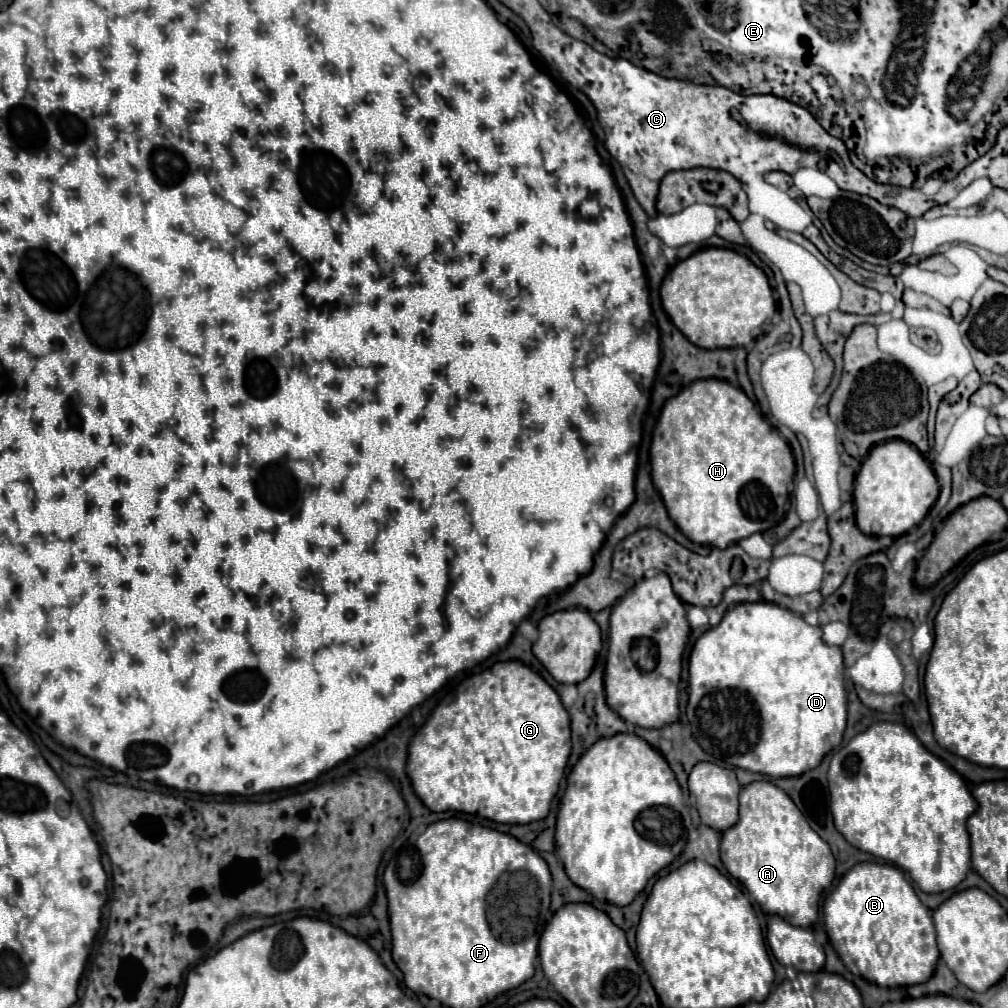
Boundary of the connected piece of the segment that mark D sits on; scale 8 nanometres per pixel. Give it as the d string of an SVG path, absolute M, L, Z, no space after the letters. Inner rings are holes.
M742 602L732 606L722 622L718 626L712 626L706 630L694 644L692 654L690 654L690 696L688 696L688 706L686 706L686 716L692 726L692 734L696 742L714 758L736 766L744 768L750 772L760 772L768 774L772 778L786 778L786 776L800 776L812 768L816 768L826 752L836 748L842 740L844 728L846 728L846 690L844 690L844 662L842 662L842 650L838 646L828 646L822 642L822 630L820 626L812 626L804 622L802 616L796 616L790 610L784 610L778 604L772 602Z

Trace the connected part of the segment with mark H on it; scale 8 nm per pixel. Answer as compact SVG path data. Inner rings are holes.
M706 378L692 382L666 400L652 434L650 464L652 482L660 492L670 518L692 542L724 548L754 532L774 528L786 514L788 484L794 476L794 456L780 432L770 426L760 416L754 402L730 382Z

